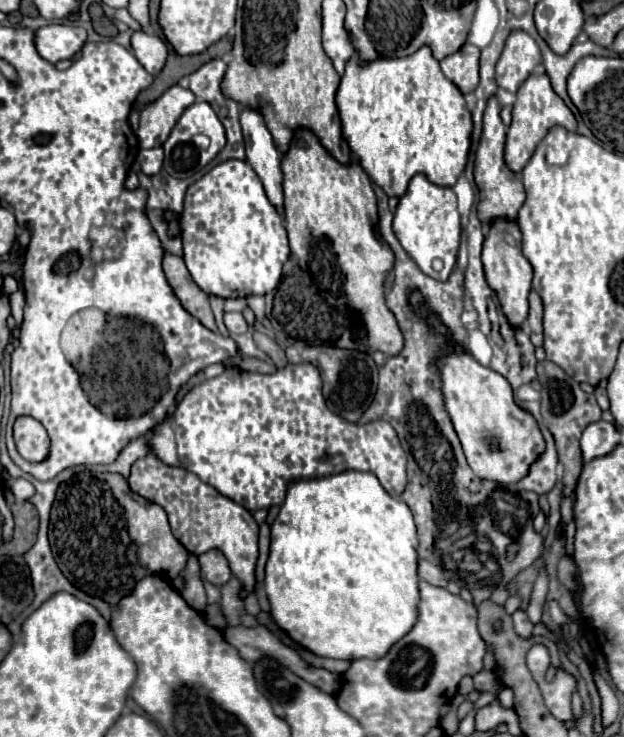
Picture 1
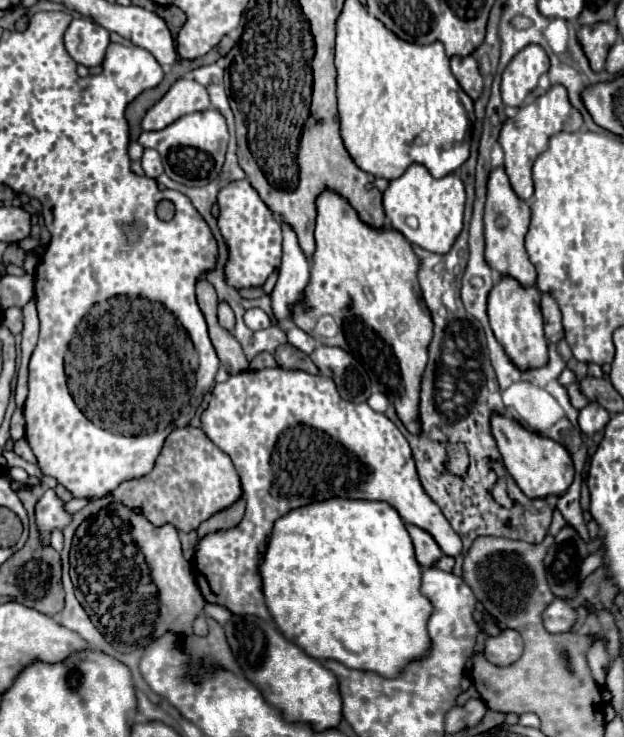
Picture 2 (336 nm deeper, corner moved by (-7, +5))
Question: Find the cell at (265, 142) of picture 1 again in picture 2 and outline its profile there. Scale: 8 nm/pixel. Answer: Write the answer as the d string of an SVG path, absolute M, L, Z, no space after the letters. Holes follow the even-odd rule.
M280 223L282 225L282 258L280 273L278 273L278 283L272 291L272 309L278 319L278 325L288 319L290 309L294 301L302 297L302 291L310 279L310 267L304 251L298 245L298 237L292 229L290 223Z

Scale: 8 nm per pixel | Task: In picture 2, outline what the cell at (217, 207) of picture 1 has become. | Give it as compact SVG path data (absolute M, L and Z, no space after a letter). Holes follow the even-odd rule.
M248 179L232 181L218 193L218 229L228 247L228 261L224 265L224 279L234 289L262 287L266 279L278 269L282 257L280 221L270 207L258 197L258 191Z

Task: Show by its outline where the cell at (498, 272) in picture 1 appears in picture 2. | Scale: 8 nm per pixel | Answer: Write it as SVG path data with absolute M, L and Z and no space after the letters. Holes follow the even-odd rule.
M502 275L488 295L488 317L496 339L502 343L502 347L506 349L508 357L514 361L516 367L520 369L542 367L548 361L548 345L544 339L540 313L540 291L536 289L536 285L524 287L514 277Z

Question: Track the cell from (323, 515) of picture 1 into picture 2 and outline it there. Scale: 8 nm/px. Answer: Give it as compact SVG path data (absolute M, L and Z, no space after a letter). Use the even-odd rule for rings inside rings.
M332 497L292 509L274 523L260 575L274 623L310 657L334 659L350 669L396 677L408 661L424 657L430 649L426 623L432 605L420 593L422 569L418 569L402 517L386 501Z

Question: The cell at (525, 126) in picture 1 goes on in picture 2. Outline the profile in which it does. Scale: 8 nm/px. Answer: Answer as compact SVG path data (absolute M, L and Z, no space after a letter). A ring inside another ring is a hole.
M552 85L544 95L534 99L532 103L520 107L518 115L510 121L504 121L502 131L500 131L500 145L504 149L504 169L506 175L510 177L510 185L516 191L518 197L530 199L534 193L534 183L532 183L532 165L536 157L546 149L548 139L560 131L578 131L582 129L584 121L574 111L574 107L568 101L566 89L562 85Z

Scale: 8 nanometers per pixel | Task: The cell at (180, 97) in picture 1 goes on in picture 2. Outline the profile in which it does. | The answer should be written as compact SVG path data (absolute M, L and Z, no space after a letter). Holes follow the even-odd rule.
M178 79L170 87L170 91L152 109L148 109L146 117L142 119L142 129L160 131L182 115L204 111L208 107L210 97L200 83L196 83L194 79Z

